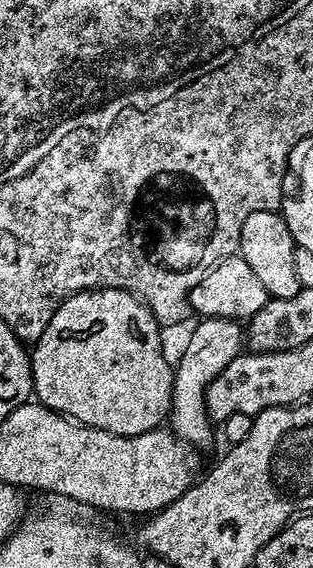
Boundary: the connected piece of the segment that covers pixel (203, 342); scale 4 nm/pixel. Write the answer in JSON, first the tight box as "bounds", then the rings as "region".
{"bounds":[169,317,245,448],"region":[[[200,317],[195,331],[187,338],[187,347],[174,363],[175,379],[171,393],[169,426],[175,437],[192,447],[200,448],[211,438],[213,423],[207,415],[207,385],[245,350],[245,330],[234,318]]]}

